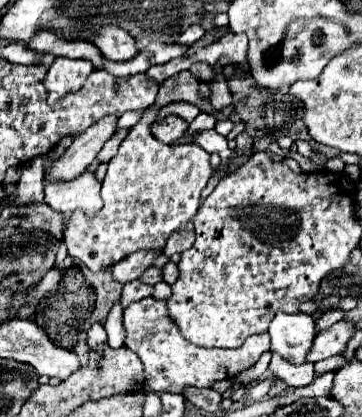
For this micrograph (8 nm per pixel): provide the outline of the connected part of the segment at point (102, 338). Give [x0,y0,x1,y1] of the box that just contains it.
[87,323,107,355]

